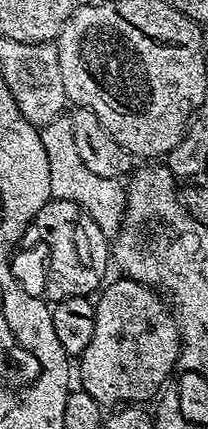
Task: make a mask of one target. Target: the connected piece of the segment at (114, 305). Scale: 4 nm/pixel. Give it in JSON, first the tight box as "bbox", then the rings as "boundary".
{"bbox":[77,279,179,406],"boundary":[[[112,279],[98,293],[94,301],[93,338],[89,338],[89,346],[85,346],[85,350],[77,357],[78,387],[100,406],[127,406],[132,402],[154,401],[159,389],[172,379],[171,371],[176,371],[179,360],[179,327],[175,325],[174,315],[165,307],[163,297],[136,280],[118,279]]]}

